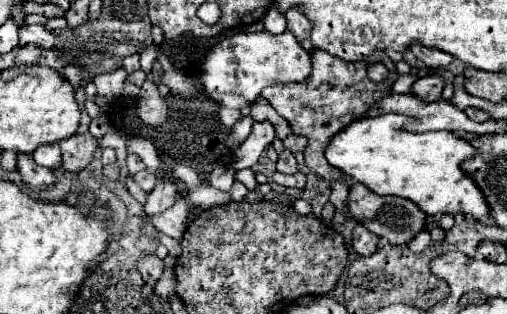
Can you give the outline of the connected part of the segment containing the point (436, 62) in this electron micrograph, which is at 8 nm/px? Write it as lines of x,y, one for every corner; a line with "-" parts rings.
413,42
413,44
409,46
409,50
417,56
419,62
423,62
427,68
433,68
433,70
445,68
445,66
453,60
451,54
443,54
441,50
431,50
431,48
423,46
421,42

